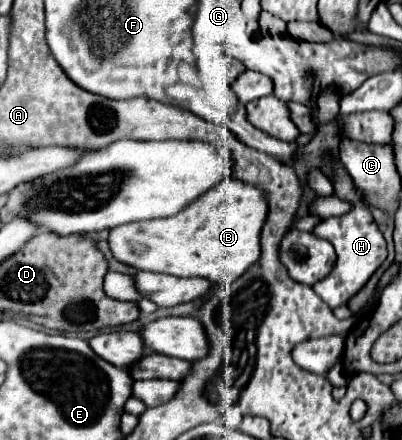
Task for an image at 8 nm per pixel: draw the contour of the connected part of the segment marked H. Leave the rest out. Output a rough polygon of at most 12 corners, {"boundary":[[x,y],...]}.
{"boundary":[[341,163],[334,195],[354,203],[314,233],[336,265],[312,289],[346,305],[386,259],[386,241]]}

